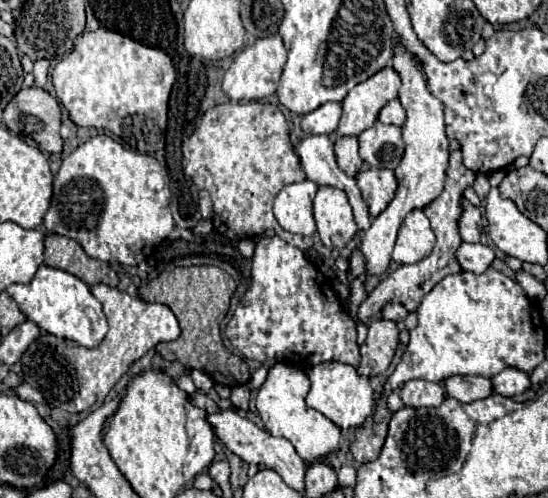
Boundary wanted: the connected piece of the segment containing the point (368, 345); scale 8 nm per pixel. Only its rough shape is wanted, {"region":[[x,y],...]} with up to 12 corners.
{"region":[[375,319],[361,345],[361,377],[387,371],[399,345],[393,321]]}

